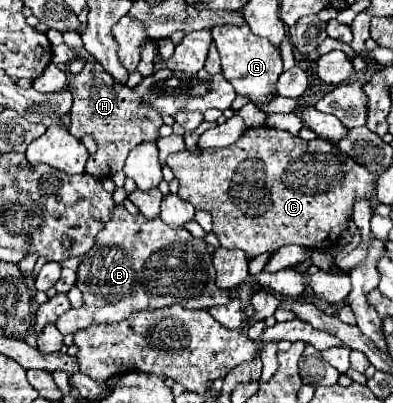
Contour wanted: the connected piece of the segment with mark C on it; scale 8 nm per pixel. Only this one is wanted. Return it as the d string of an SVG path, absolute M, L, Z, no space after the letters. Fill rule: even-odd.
M268 126L248 128L226 148L204 148L200 154L190 150L170 154L166 164L180 180L180 198L190 202L196 210L208 210L212 214L214 234L220 246L244 250L248 262L264 252L276 252L286 244L298 244L310 250L336 246L342 230L352 220L354 200L370 200L374 192L374 176L328 140L314 138L306 142L290 132Z

